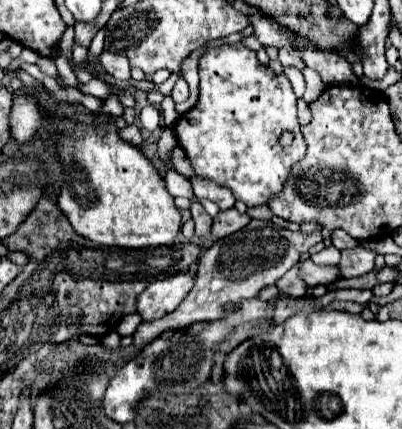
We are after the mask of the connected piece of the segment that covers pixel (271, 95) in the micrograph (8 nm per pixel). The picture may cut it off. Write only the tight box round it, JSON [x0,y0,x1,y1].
[174,45,306,207]

